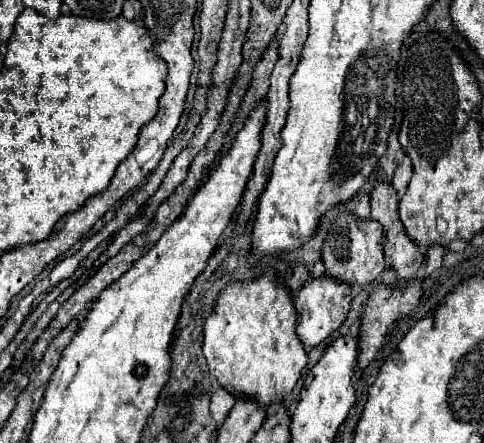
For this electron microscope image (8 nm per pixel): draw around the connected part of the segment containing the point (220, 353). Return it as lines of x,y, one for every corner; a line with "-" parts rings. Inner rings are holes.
266,271
260,279
250,283
232,283
220,293
214,311
204,325
204,357
210,373
218,379
234,397
246,397
256,401
260,407
268,409
278,401
286,401
292,395
294,385
298,383
302,369
308,363
304,347
296,335
296,309
290,299
290,293
284,287
276,285
274,271

